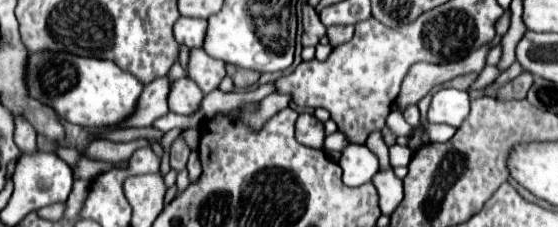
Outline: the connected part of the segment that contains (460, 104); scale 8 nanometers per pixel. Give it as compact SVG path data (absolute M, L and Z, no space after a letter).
M441 89L429 105L429 123L459 127L469 117L469 93L459 89Z

